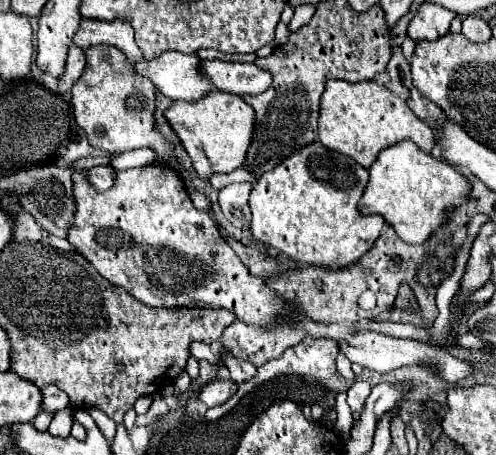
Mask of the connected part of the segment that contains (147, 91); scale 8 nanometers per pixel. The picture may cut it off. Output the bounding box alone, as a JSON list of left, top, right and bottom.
[71,45,173,157]

